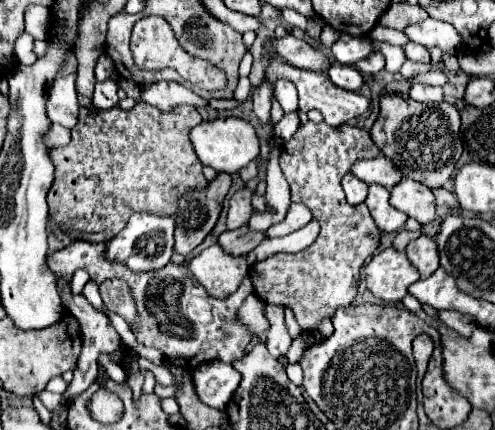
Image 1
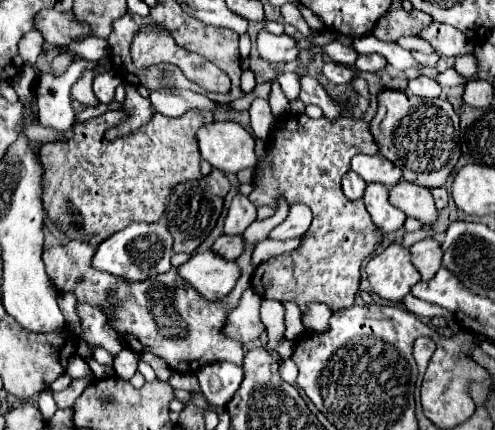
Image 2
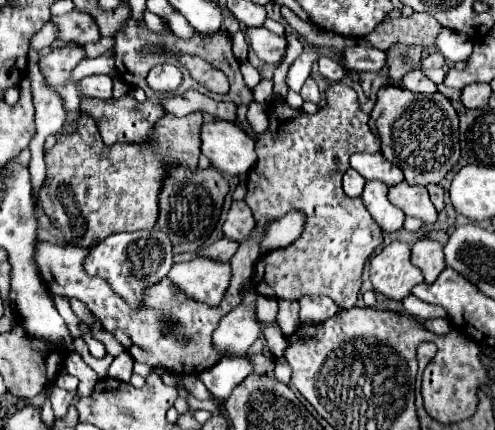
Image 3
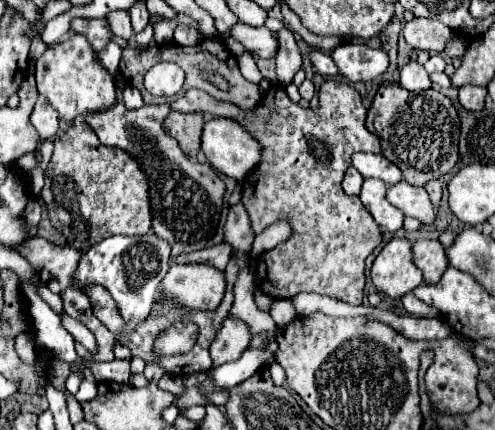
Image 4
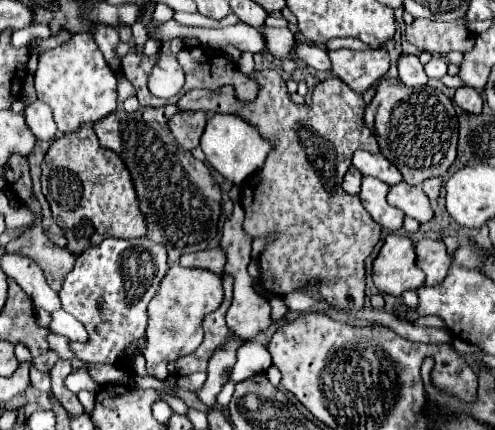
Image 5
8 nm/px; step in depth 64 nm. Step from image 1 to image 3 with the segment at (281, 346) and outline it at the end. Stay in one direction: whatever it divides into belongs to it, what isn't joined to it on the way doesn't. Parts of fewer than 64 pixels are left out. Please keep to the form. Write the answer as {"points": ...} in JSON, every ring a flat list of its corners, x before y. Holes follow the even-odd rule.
{"points":[[258,296,256,314,258,314,258,320,262,320,268,326,274,326,276,324,276,314,278,314,278,300,266,298,266,296]]}

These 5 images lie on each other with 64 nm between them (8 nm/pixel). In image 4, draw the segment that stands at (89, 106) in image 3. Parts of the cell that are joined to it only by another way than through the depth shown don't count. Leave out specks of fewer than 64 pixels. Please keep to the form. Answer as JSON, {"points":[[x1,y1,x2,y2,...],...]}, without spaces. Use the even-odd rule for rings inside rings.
{"points":[[116,100,116,104,106,110,88,112,86,120,104,146,118,146,132,152,140,160,144,172,148,172,152,182,152,230,172,246,172,258,176,258,178,254,206,248,206,242,214,236,220,220,226,184,210,164,186,158,176,140,164,132,162,122,168,112,168,104,150,104,128,110,122,100]]}

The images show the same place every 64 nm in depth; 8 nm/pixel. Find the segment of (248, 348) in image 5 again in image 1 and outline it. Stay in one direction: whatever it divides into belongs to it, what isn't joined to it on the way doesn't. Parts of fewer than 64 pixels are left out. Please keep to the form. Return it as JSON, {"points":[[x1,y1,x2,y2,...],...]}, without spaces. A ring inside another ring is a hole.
{"points":[[210,360,200,364,192,372,192,382,200,402,216,410,226,410,232,392,236,392,240,384,240,374,234,370,232,364,226,364,222,360]]}

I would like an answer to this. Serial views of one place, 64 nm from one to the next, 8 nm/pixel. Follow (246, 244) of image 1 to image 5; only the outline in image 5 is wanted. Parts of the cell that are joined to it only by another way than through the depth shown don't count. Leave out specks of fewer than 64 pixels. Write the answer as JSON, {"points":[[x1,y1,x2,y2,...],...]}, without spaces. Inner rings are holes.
{"points":[[218,246,212,250,202,250,202,252,194,252,194,254,184,254,178,260,180,266,188,266,188,268,206,268,212,270,216,274,224,272,224,264,226,264,226,252]]}

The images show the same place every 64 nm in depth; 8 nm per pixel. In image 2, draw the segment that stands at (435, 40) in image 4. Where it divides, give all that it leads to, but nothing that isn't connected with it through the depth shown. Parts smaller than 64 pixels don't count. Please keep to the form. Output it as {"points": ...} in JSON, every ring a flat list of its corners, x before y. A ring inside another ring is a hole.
{"points":[[392,8,378,20,372,34,380,40,394,42,398,36,418,36,420,28,428,22,432,22,432,18,422,10,408,12,404,8]]}

